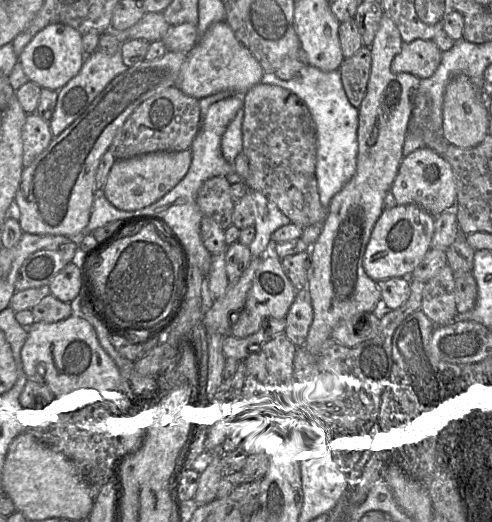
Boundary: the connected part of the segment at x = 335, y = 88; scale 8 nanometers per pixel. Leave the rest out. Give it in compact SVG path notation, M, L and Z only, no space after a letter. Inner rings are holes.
M313 66L302 68L291 80L282 80L274 73L264 73L262 83L285 88L296 94L309 109L316 124L316 178L320 202L328 209L331 199L355 175L358 150L358 109L349 102L344 91L340 70L324 72Z

